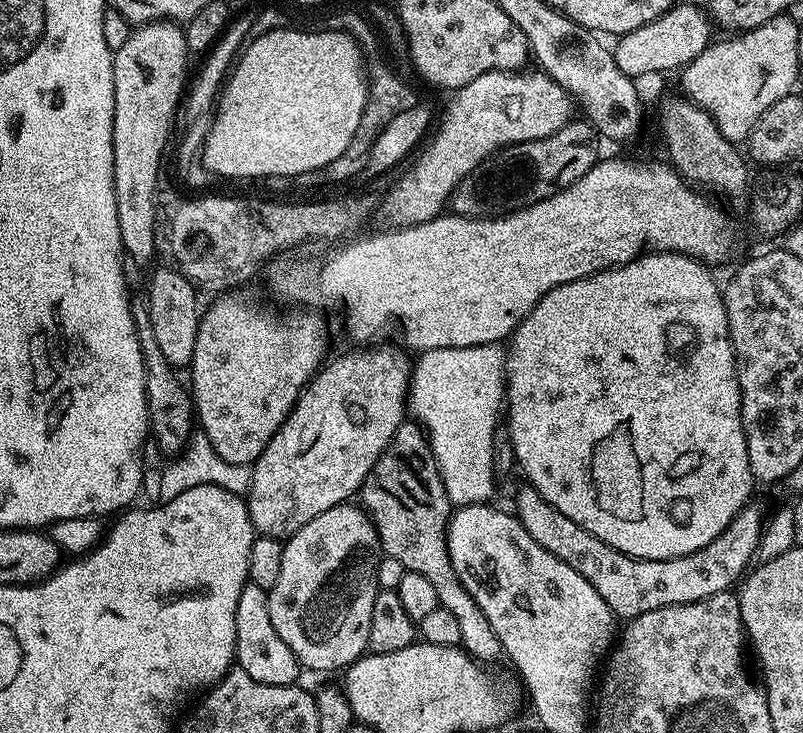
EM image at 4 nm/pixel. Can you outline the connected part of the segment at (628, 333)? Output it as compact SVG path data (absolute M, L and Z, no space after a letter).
M652 252L637 256L629 264L617 264L616 267L607 268L604 272L595 272L592 276L581 280L566 282L562 286L550 290L540 299L538 306L534 306L531 314L512 333L510 343L506 348L506 424L508 420L508 436L512 439L512 452L516 455L516 460L520 463L525 478L528 479L525 481L531 487L536 488L538 494L542 494L542 498L546 498L546 502L550 502L550 506L554 506L562 514L566 514L566 518L570 518L570 522L578 522L578 526L582 526L582 530L594 534L594 538L602 538L602 542L614 546L614 550L627 556L633 556L636 560L669 560L686 554L694 554L694 550L704 548L710 542L714 542L714 538L718 538L718 534L722 534L722 530L726 530L726 526L730 526L730 522L743 510L744 505L753 499L754 477L750 470L750 458L746 454L746 434L742 430L740 387L736 377L734 350L728 337L726 306L721 285L719 283L716 285L715 278L708 272L711 272L709 265L700 263L692 256L683 256L680 252Z

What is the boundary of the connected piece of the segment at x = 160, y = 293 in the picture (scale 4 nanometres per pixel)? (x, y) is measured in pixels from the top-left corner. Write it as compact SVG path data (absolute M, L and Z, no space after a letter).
M165 266L153 274L148 282L148 296L146 303L150 314L150 326L154 339L158 342L158 350L162 350L162 355L166 357L166 362L177 370L187 369L194 358L194 342L198 338L198 326L202 315L202 303L198 297L198 289L195 284L187 280L176 268Z

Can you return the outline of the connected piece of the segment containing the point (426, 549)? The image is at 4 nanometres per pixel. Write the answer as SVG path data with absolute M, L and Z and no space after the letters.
M405 422L394 430L394 438L390 438L386 450L382 450L370 474L366 474L358 500L376 527L383 555L398 558L405 572L422 574L422 578L434 586L440 607L454 614L460 635L459 647L485 666L492 666L496 659L501 659L498 634L494 634L486 614L482 614L478 602L470 598L458 574L454 574L448 553L448 517L452 515L454 505L446 494L428 437L419 424Z

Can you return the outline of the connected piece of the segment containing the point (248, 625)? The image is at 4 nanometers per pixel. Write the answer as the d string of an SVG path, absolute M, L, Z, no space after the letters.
M245 583L242 594L238 594L236 613L234 613L234 630L236 631L235 663L254 682L266 682L270 686L286 686L296 684L302 669L294 658L290 646L282 642L278 630L274 630L274 622L270 622L270 606L268 605L268 589Z

